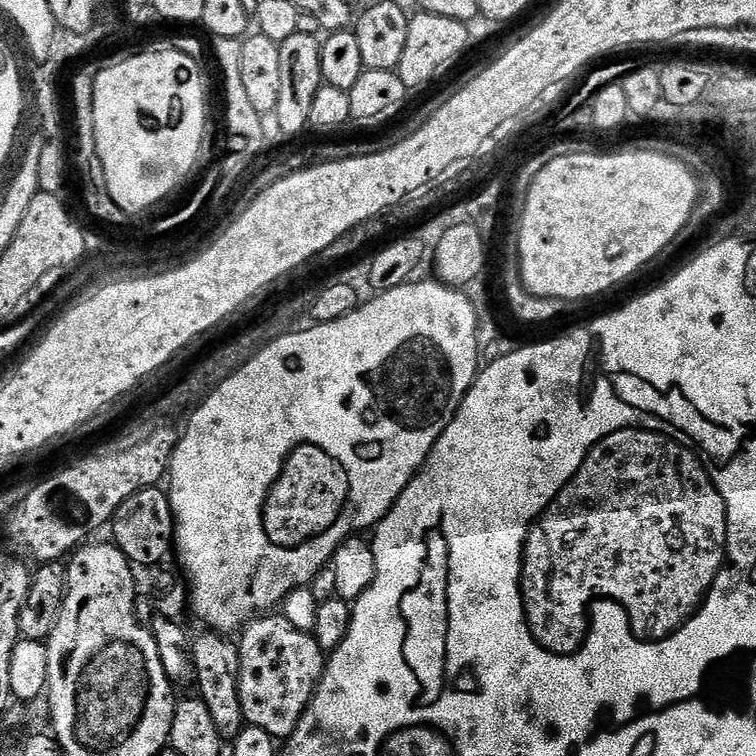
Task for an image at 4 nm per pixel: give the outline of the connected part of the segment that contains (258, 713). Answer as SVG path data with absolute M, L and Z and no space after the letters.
M265 614L248 621L238 636L240 649L240 701L242 714L251 727L266 730L273 740L287 741L294 734L298 722L316 693L320 679L324 677L326 654L318 646L315 635L298 630L298 626L288 621L282 614Z

